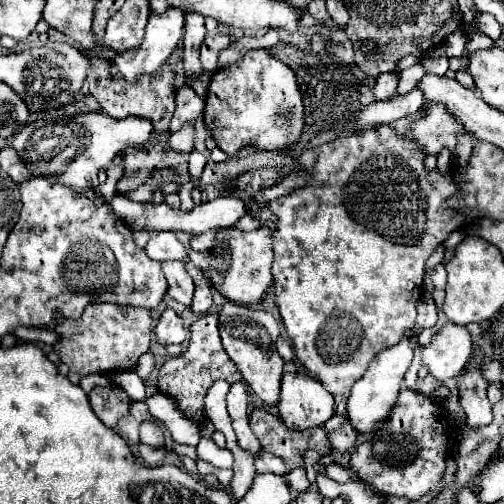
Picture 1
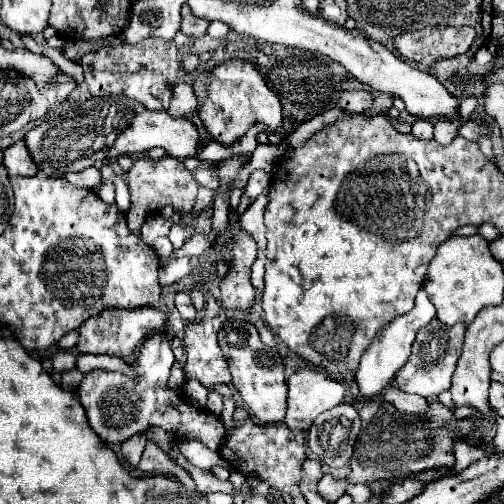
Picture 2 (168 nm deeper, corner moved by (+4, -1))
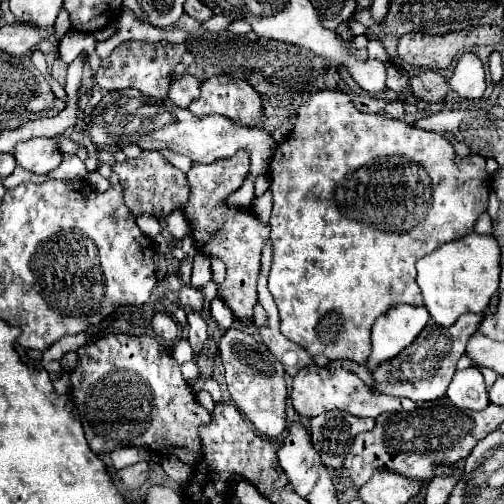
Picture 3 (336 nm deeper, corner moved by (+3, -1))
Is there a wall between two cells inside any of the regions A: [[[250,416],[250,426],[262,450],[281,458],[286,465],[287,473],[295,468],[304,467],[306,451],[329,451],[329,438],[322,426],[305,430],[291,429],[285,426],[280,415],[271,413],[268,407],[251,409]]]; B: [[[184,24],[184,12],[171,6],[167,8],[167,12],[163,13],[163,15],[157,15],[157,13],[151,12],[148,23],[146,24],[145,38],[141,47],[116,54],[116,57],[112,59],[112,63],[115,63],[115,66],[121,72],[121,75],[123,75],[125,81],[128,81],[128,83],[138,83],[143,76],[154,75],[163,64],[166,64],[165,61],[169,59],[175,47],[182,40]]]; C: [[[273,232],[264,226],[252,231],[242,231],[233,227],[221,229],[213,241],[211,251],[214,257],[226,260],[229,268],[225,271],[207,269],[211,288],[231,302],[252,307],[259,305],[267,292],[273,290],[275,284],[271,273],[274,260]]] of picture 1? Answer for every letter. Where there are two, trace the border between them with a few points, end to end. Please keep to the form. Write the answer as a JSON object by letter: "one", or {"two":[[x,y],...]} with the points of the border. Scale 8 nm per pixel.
{"A":"one","B":"one","C":"one"}

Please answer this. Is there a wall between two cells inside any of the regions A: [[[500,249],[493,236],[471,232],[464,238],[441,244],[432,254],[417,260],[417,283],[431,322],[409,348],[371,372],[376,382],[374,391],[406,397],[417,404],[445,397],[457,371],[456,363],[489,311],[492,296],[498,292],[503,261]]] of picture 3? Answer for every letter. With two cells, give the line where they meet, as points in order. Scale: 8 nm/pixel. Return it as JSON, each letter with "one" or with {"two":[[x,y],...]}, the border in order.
{"A":{"two":[[483,315],[467,312],[448,326],[431,322]]}}

